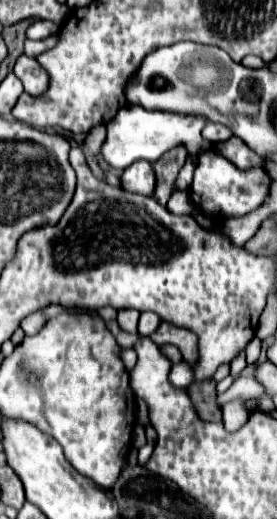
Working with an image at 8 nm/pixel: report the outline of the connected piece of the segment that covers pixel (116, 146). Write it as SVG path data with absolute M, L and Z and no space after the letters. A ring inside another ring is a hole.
M128 104L106 124L108 136L100 148L102 160L112 166L112 170L124 170L136 160L158 160L166 150L186 144L190 156L198 156L204 150L210 150L210 142L202 138L202 128L206 126L206 120L200 116L180 116L174 112L162 112L162 110L146 110L136 104Z

